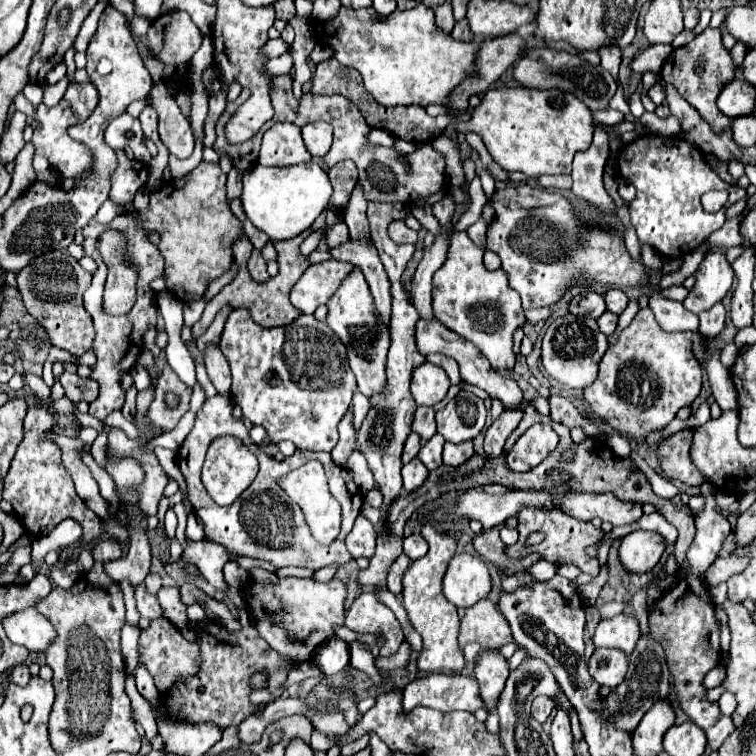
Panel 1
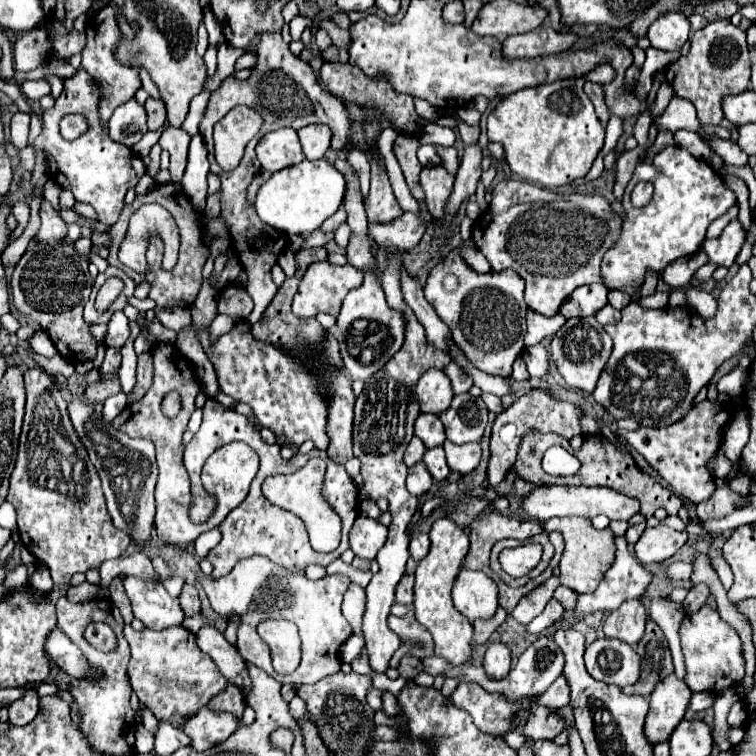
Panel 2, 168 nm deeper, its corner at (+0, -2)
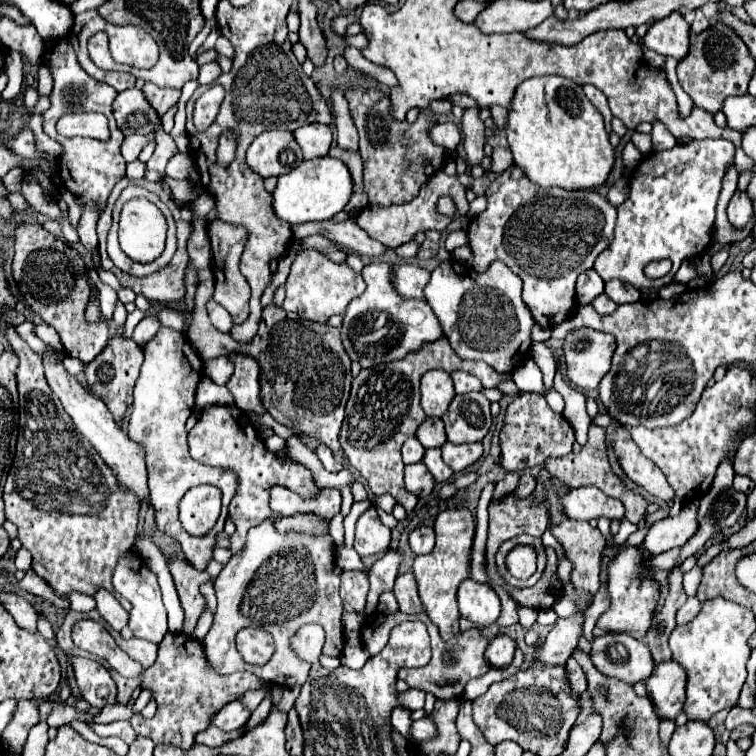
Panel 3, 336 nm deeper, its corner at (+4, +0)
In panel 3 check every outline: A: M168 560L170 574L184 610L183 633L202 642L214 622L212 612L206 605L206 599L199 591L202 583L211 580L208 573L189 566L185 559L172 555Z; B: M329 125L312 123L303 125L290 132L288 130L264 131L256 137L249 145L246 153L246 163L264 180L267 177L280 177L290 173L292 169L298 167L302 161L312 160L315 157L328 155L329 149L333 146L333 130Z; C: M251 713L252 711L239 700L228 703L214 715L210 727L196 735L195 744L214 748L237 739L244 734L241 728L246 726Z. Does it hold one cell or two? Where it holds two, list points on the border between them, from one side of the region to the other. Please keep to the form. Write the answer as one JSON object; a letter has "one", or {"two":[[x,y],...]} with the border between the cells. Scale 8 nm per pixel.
{"A":{"two":[[206,605],[203,609],[204,611],[197,618],[196,625],[191,633],[192,635]]},"B":{"two":[[293,132],[293,137],[300,147],[304,160]]},"C":{"two":[[211,724],[226,731],[235,728],[240,730]]}}

